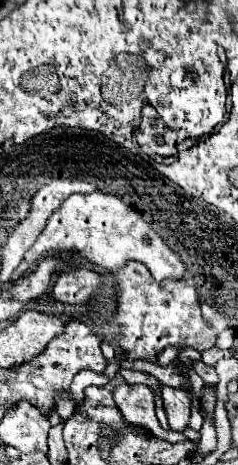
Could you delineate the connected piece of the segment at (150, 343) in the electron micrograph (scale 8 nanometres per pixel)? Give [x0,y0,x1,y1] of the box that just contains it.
[110,262,218,362]

